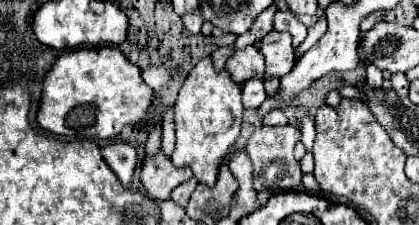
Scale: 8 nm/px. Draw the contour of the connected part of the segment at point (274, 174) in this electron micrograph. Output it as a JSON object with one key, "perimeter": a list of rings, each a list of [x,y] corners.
{"perimeter":[[[286,125],[286,127],[260,127],[252,133],[246,143],[246,153],[254,165],[254,189],[268,191],[268,193],[282,193],[292,191],[302,183],[300,163],[294,159],[294,147],[300,141],[300,129]]]}

